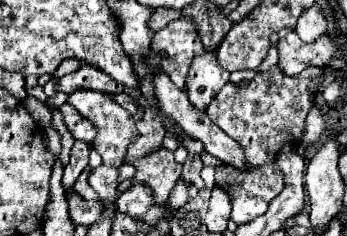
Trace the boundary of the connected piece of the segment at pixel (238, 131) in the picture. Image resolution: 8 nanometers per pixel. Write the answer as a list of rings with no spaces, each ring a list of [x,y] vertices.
[[[278,66],[268,72],[256,74],[252,80],[238,84],[228,82],[208,106],[208,118],[222,128],[232,140],[236,140],[250,166],[264,162],[274,162],[284,144],[296,144],[306,126],[306,114],[314,106],[314,94],[308,90],[312,78],[316,78],[322,68],[306,68],[302,74],[288,78]]]

